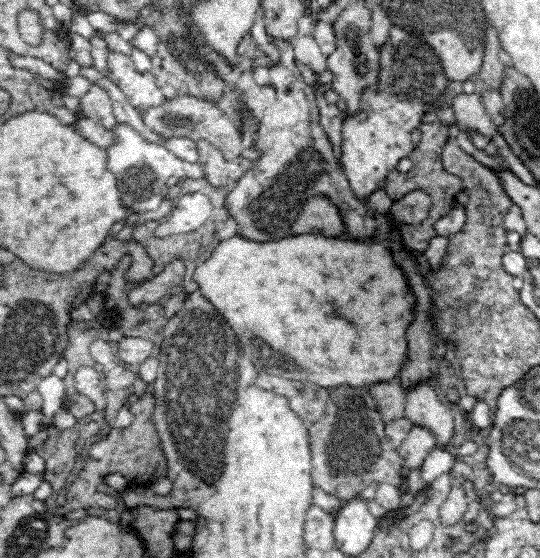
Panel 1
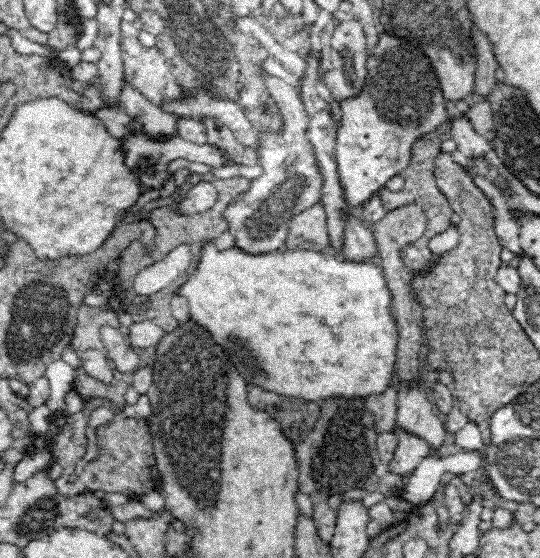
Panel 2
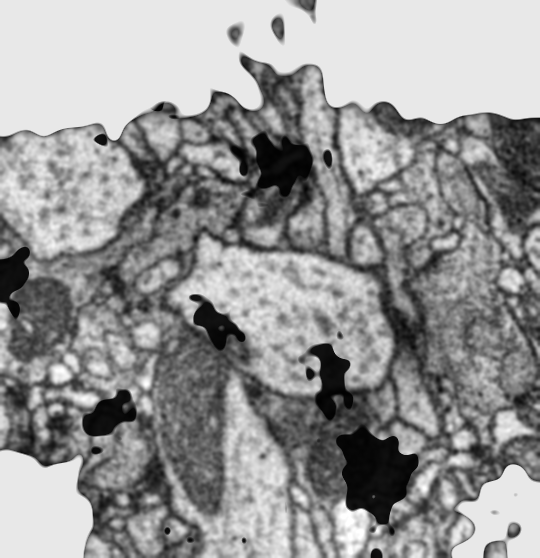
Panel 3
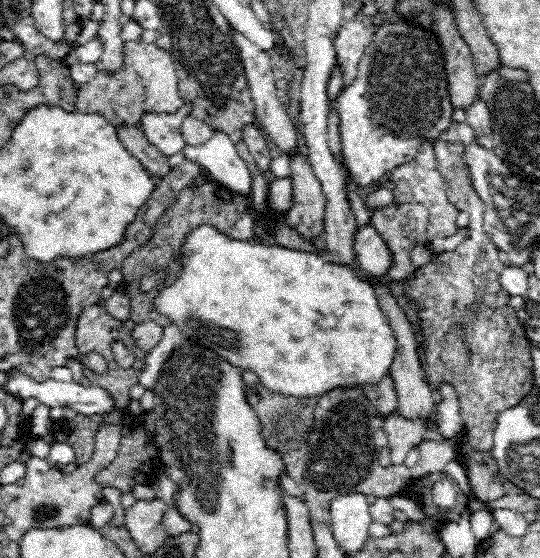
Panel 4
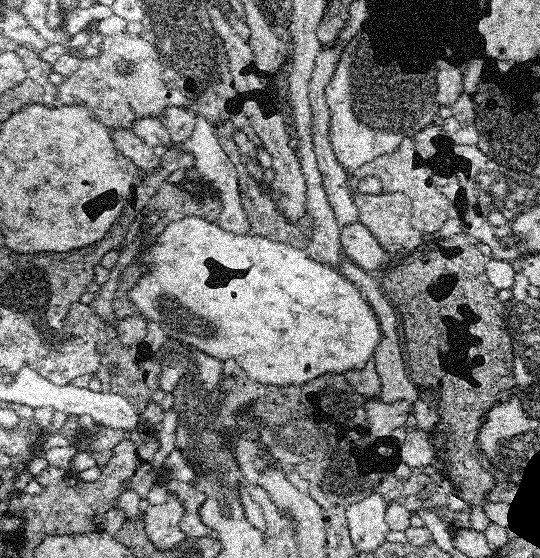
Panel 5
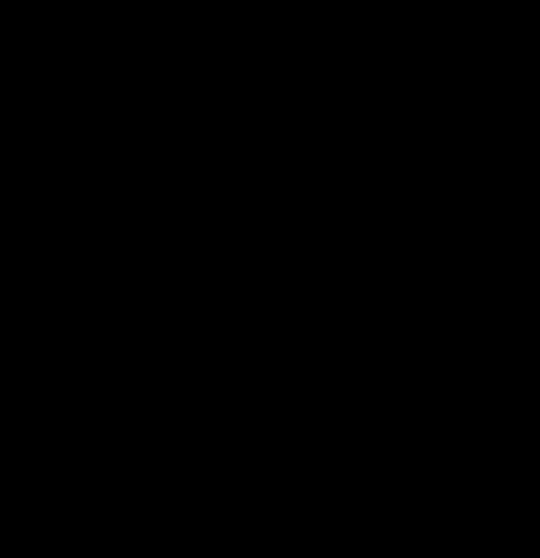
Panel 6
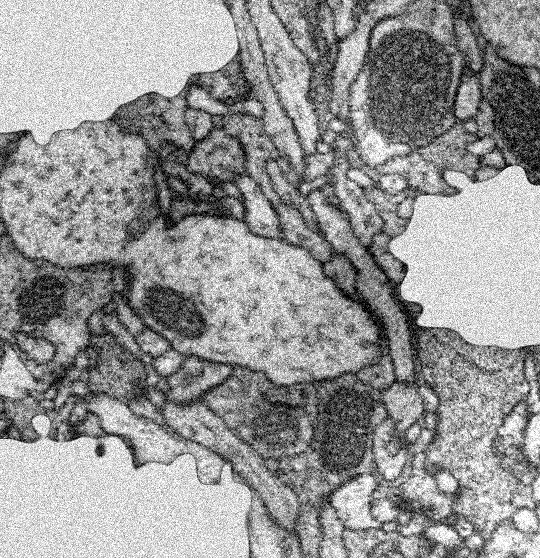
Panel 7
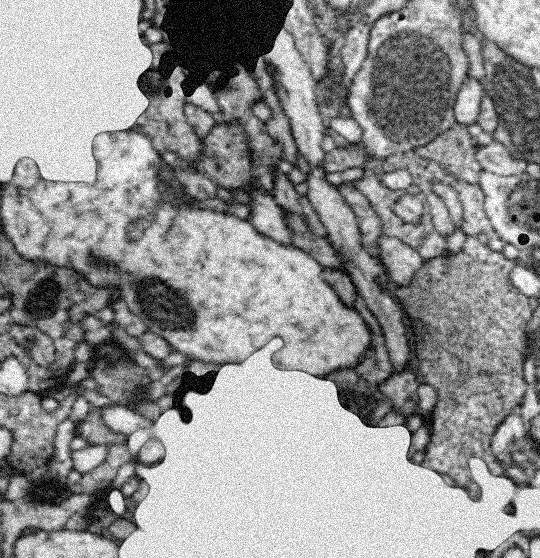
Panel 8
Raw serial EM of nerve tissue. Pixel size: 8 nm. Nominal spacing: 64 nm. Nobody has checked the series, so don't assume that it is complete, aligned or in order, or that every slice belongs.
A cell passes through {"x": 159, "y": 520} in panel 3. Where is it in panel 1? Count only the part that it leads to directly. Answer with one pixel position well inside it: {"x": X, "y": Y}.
{"x": 156, "y": 527}

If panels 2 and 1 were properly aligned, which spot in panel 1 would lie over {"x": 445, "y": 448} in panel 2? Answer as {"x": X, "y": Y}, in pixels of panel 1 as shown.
{"x": 453, "y": 432}

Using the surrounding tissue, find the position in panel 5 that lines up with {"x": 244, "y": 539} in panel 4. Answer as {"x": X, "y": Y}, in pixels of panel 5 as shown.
{"x": 260, "y": 546}

